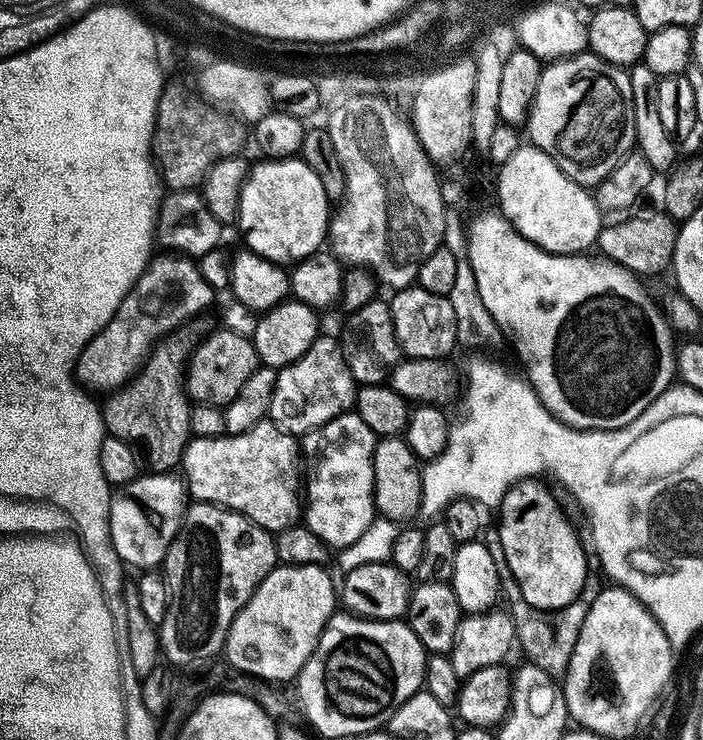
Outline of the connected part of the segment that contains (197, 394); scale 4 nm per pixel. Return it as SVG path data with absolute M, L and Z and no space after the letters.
M223 326L217 328L217 332L210 333L193 352L191 349L186 364L186 391L189 400L197 404L229 404L258 366L256 347L249 337L234 334Z

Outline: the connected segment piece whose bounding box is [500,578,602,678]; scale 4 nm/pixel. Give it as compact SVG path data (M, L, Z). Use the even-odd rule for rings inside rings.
M515 578L508 580L508 584L500 585L503 599L508 599L506 611L512 616L516 627L516 644L528 655L525 656L527 663L538 666L553 678L563 677L570 666L570 654L574 654L574 642L578 642L578 630L582 630L582 622L586 622L586 614L590 614L590 606L594 598L598 598L601 587L601 581L590 578L582 586L574 602L570 602L565 608L557 608L555 612L539 612L526 602L526 598L522 598L522 590L518 590Z

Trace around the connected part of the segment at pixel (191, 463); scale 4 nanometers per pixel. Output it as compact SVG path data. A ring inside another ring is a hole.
M267 418L237 436L225 434L214 438L197 436L189 439L183 454L183 466L182 479L187 495L193 501L219 504L221 508L228 508L231 512L240 512L247 520L254 521L273 534L293 527L301 519L302 452L297 437L284 432Z

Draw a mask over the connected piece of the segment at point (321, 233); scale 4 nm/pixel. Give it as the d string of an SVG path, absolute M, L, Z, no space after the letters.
M303 158L272 160L268 164L253 163L248 169L248 177L242 186L240 195L240 218L238 229L244 235L243 247L249 252L256 252L262 258L273 260L281 266L295 265L298 260L305 260L321 251L325 243L330 223L330 201L322 182L314 170Z

